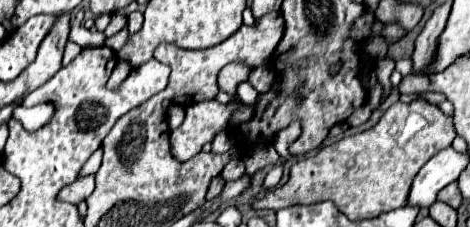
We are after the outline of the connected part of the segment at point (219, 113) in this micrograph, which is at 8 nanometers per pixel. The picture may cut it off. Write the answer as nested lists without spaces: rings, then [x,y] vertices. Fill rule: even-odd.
[[[206,100],[188,106],[184,122],[170,130],[170,152],[176,160],[190,160],[196,156],[206,142],[212,142],[220,128],[228,128],[230,114],[238,104],[220,104],[216,100]]]

